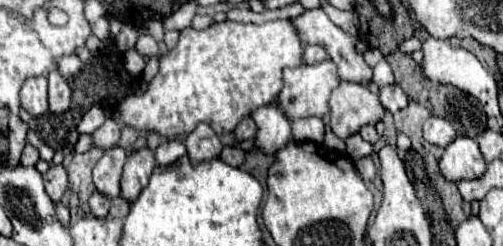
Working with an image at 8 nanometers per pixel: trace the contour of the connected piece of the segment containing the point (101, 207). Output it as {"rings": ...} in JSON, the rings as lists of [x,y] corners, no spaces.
{"rings":[[[93,193],[91,199],[89,199],[89,207],[91,207],[91,213],[97,217],[97,219],[105,219],[109,215],[109,199],[101,193]]]}

